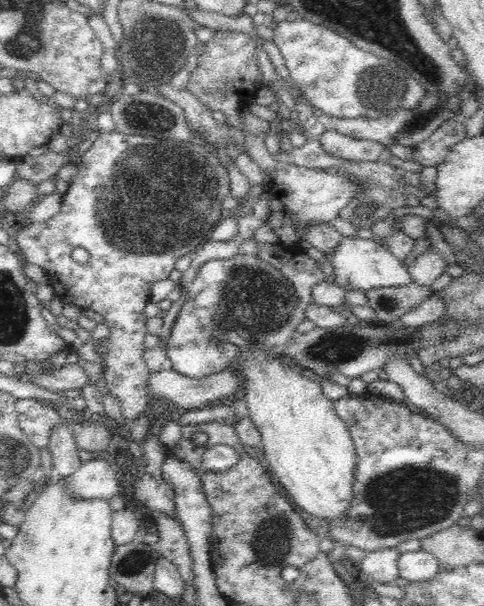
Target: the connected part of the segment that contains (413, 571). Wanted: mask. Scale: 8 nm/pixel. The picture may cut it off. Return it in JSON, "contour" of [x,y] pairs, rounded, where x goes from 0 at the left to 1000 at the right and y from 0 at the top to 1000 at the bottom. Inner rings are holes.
{"contour":[[[876,906],[837,911],[822,922],[824,952],[847,960],[872,960],[897,954],[905,947],[903,921]]]}

